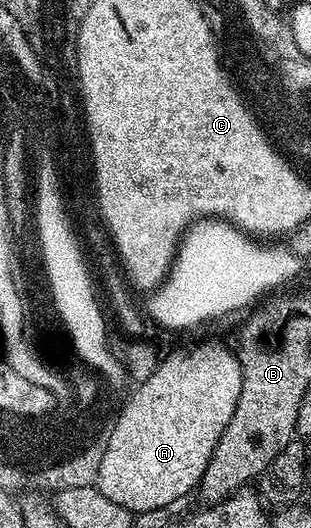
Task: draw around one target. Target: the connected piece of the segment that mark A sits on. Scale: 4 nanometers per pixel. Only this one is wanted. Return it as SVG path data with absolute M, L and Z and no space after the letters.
M201 344L177 348L172 355L161 357L160 366L145 382L133 389L135 399L128 407L120 426L112 434L112 447L106 448L104 463L98 468L94 483L102 496L110 496L114 504L133 512L150 508L172 508L179 498L195 491L200 477L210 464L210 456L234 416L238 396L242 392L240 359L224 346Z

